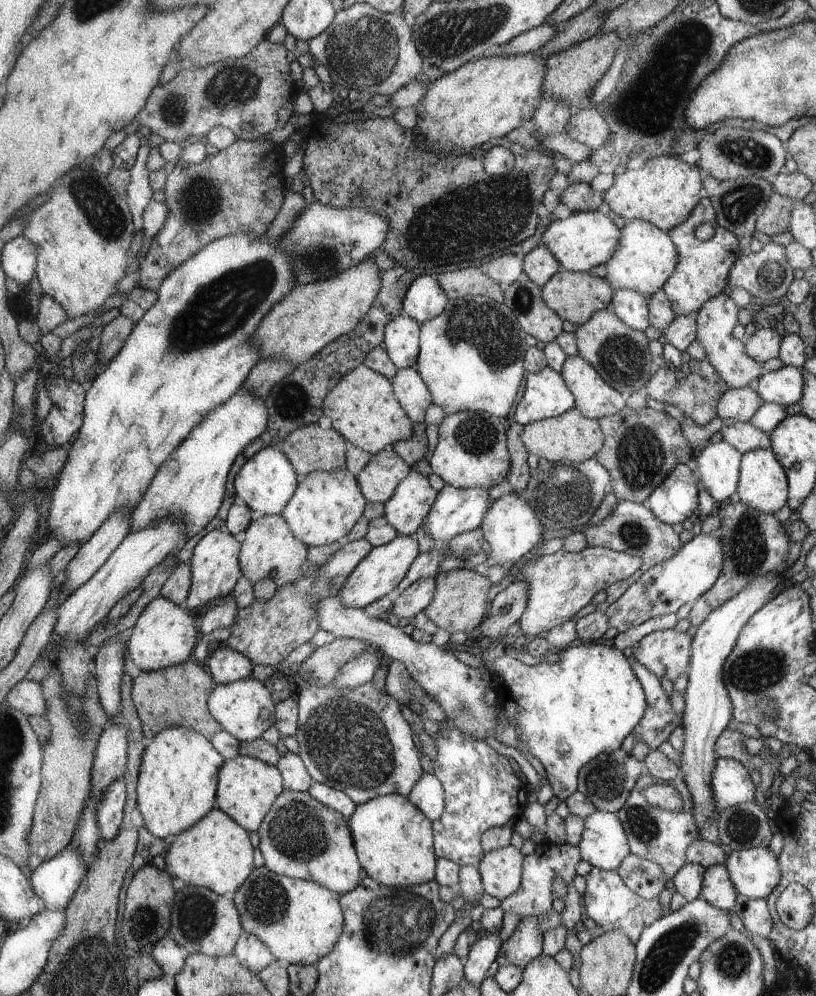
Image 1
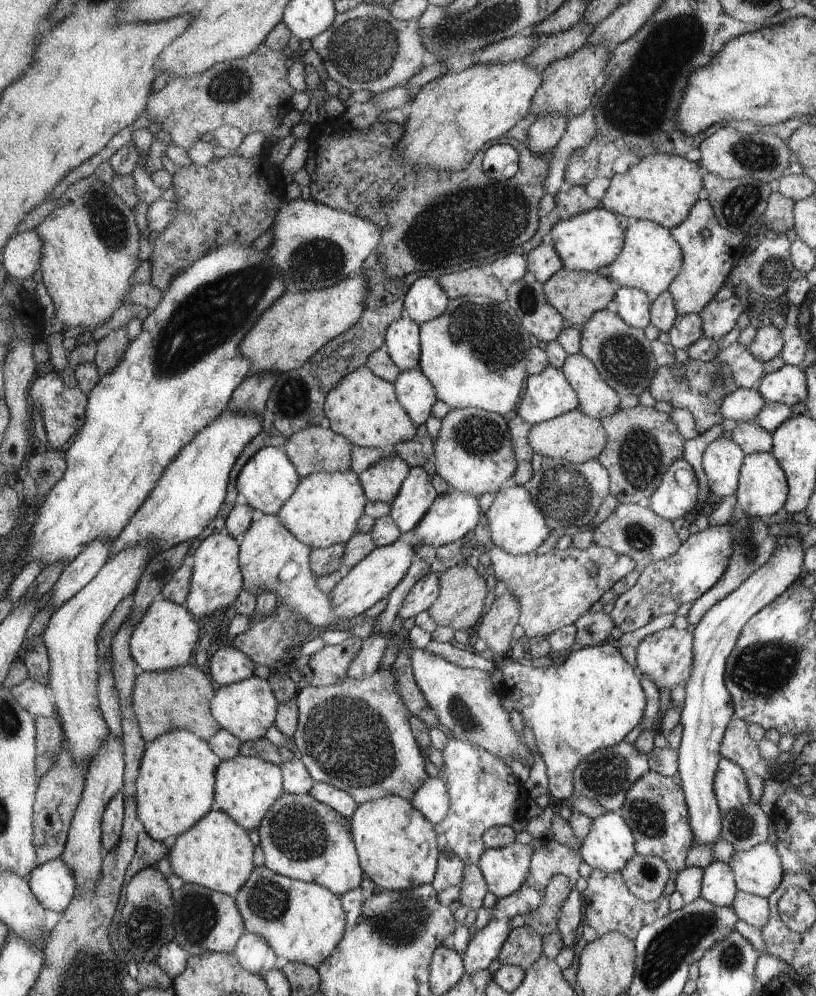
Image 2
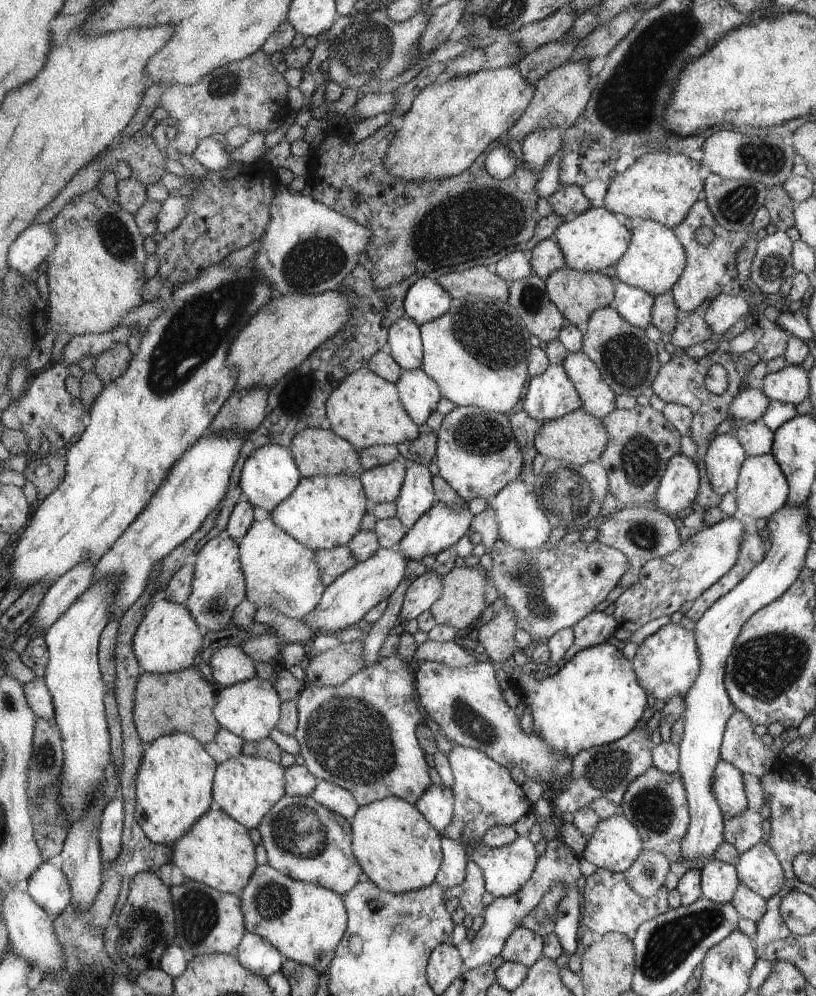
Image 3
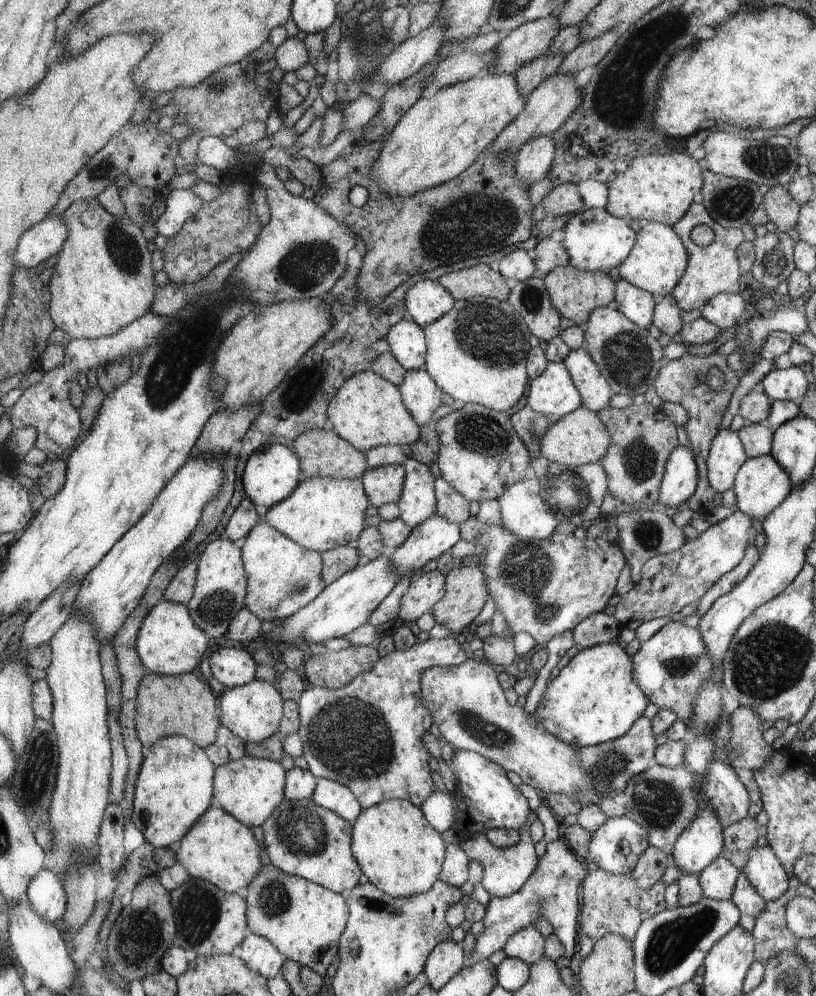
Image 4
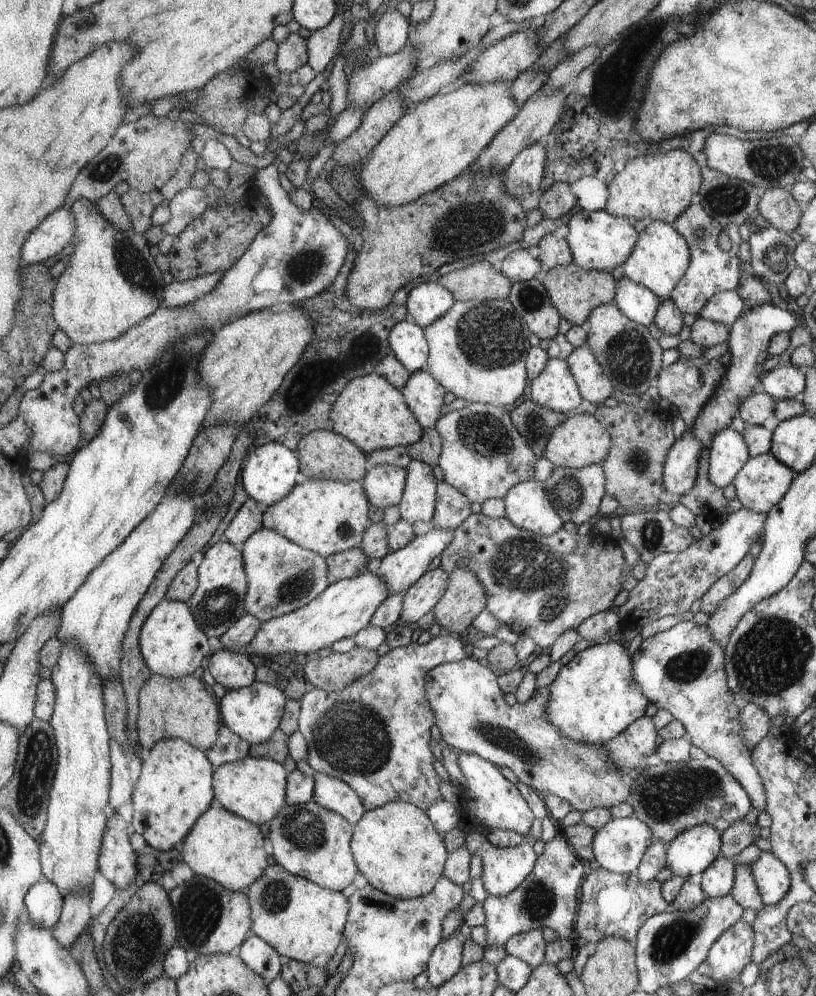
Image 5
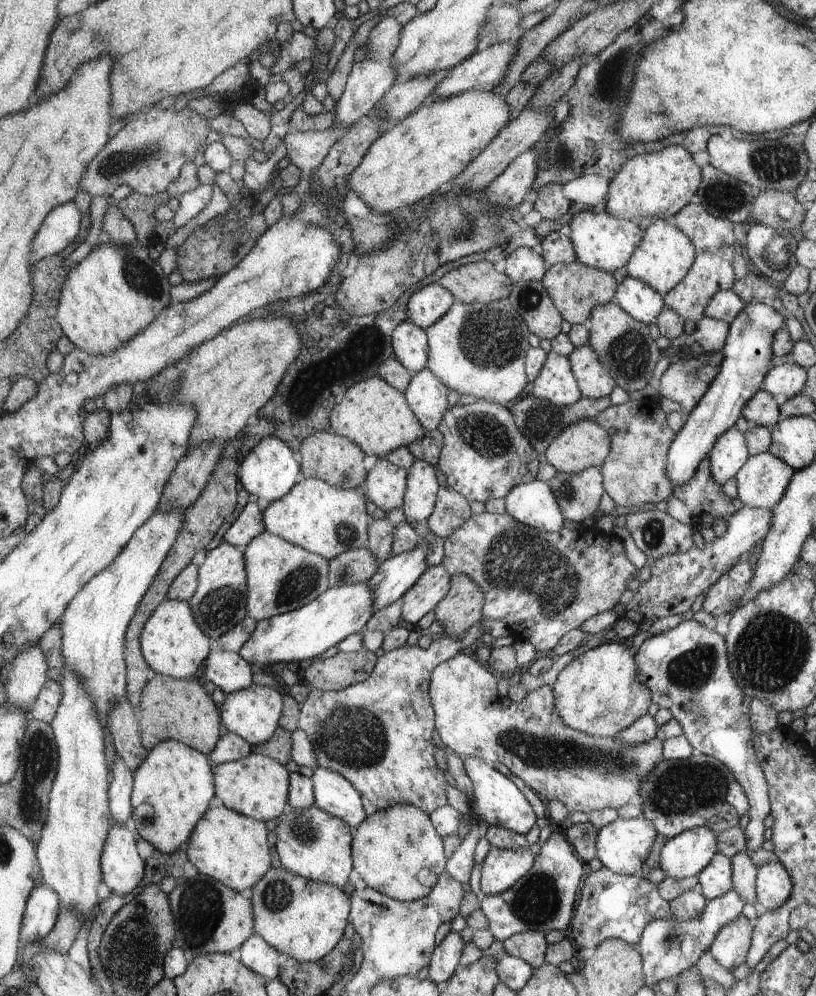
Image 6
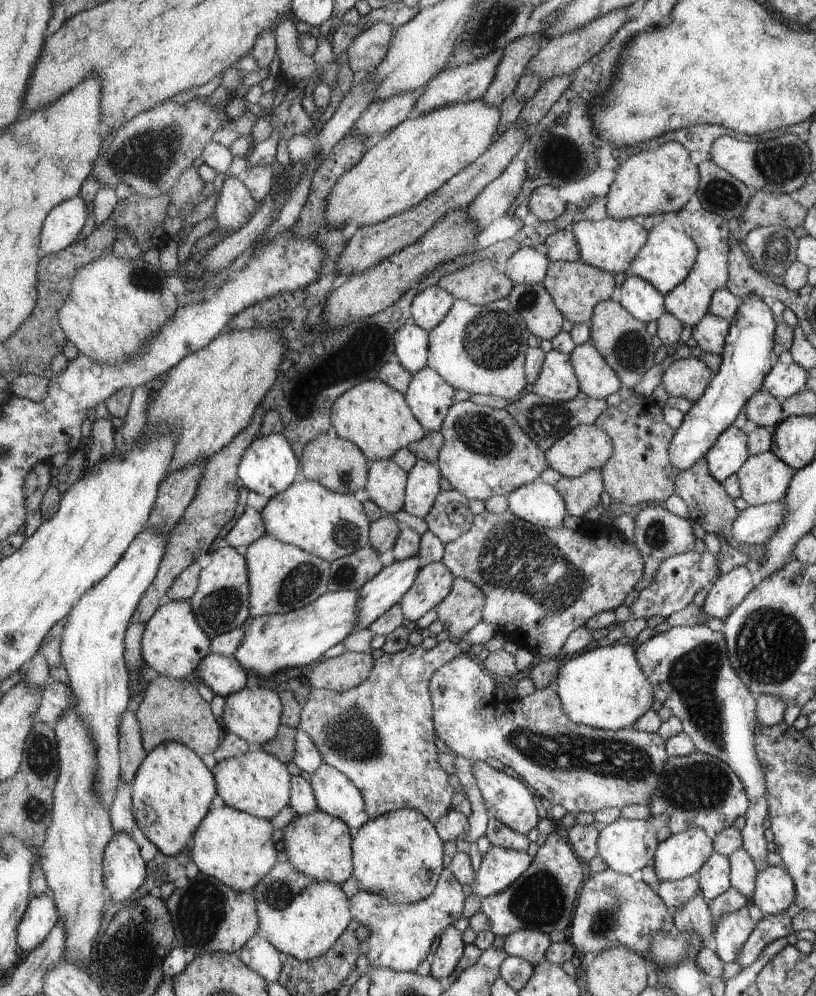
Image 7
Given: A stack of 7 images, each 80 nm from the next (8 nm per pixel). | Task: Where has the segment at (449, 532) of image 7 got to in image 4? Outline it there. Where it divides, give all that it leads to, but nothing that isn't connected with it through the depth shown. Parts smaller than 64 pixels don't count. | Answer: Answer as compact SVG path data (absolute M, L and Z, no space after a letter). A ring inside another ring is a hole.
M436 479L436 514L448 522L462 524L470 515L470 503L446 480Z

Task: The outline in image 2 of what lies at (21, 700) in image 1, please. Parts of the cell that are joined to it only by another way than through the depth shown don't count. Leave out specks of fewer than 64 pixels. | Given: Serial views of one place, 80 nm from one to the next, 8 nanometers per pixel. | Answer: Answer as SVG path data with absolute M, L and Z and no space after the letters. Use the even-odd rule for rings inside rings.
M36 680L26 681L12 688L12 696L27 712L36 717L55 717L55 706L50 690Z

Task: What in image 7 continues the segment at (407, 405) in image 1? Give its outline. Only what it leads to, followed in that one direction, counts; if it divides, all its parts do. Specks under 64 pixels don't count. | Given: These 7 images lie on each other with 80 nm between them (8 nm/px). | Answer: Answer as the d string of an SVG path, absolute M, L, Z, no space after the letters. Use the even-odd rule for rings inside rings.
M428 366L413 374L404 395L416 420L426 432L442 430L450 406L456 404L455 389Z

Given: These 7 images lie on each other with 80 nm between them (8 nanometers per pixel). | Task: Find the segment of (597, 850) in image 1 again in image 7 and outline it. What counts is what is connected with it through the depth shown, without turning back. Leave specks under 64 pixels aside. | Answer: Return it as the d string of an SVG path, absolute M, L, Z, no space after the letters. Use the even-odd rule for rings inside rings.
M622 816L618 817L613 823L601 826L598 843L602 860L606 862L610 869L625 875L632 875L635 871L650 866L659 846L656 837L657 829L658 827L652 820L627 819Z

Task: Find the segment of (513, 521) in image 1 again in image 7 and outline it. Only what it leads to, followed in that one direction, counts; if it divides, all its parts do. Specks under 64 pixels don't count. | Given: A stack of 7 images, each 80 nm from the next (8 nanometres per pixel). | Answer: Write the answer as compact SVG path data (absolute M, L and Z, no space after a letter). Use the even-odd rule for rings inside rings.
M542 480L528 483L507 496L509 511L522 521L542 528L558 528L566 518L566 505L559 490Z

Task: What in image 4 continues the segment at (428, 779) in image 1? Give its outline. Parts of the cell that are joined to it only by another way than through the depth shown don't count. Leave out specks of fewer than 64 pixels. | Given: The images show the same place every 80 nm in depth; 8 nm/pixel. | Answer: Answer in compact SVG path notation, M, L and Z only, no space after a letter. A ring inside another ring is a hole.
M436 791L421 804L420 808L436 830L444 832L454 828L457 803L453 799L453 794Z

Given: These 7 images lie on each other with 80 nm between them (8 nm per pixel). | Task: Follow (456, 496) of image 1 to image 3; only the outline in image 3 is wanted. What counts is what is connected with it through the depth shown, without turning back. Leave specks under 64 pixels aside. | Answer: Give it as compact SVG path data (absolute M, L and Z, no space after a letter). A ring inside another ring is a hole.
M437 502L435 507L425 515L415 527L407 530L407 535L399 543L400 552L410 561L422 561L427 555L435 556L438 552L456 546L457 542L465 535L469 535L472 523L478 517L472 514L468 508L468 502L459 505L457 509L451 509L444 502Z

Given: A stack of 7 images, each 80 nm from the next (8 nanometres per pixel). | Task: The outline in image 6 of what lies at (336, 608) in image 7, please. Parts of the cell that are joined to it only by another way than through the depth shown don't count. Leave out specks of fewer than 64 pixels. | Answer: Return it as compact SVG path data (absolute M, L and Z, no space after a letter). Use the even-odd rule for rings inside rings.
M366 583L330 586L318 599L303 607L257 621L252 634L239 651L244 660L260 671L265 671L270 664L316 659L318 654L342 643L353 632L363 631L374 614L374 602L374 590Z

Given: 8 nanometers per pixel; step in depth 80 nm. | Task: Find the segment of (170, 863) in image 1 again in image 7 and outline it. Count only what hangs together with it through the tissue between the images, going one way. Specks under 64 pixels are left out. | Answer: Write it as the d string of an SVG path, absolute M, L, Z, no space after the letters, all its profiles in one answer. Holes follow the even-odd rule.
M225 805L214 808L199 824L191 850L192 861L196 863L200 873L216 877L225 885L238 892L258 886L276 864L276 848L272 840L272 824L268 820L253 817Z

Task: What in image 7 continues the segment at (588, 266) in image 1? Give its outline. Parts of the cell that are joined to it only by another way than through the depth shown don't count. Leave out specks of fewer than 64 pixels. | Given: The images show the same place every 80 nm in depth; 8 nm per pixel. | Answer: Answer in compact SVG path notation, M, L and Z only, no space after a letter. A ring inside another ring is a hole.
M608 216L604 220L593 221L584 218L573 226L582 262L612 272L613 275L628 272L635 256L647 244L646 238L649 238L648 232L640 224L636 224L634 219L615 219Z

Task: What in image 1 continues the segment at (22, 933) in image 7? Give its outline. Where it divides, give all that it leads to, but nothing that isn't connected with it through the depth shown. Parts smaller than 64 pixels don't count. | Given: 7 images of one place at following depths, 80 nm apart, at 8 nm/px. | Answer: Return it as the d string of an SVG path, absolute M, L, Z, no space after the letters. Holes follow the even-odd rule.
M67 847L30 874L30 885L44 901L45 908L67 910L87 872L88 866L80 852Z

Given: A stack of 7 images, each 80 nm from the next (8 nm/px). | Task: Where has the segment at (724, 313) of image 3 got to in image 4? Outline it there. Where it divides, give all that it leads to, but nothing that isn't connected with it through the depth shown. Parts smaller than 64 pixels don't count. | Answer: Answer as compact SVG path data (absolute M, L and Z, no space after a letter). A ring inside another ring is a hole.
M720 293L700 309L700 314L718 328L726 330L730 326L738 325L738 318L744 310L746 302L740 293Z

